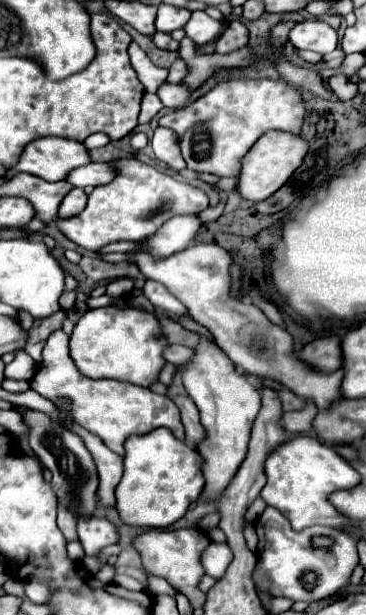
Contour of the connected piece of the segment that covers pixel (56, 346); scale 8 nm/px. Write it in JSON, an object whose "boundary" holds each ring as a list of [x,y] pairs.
{"boundary":[[[55,331],[49,335],[43,349],[43,361],[35,377],[31,379],[31,389],[35,389],[39,395],[51,401],[57,401],[61,395],[71,399],[73,419],[87,431],[99,435],[103,443],[117,455],[125,455],[123,443],[129,435],[145,435],[157,427],[167,427],[177,439],[185,441],[179,409],[167,395],[157,395],[147,387],[137,387],[127,381],[89,379],[81,375],[81,371],[75,367],[67,345],[69,345],[69,337],[63,331]]]}

